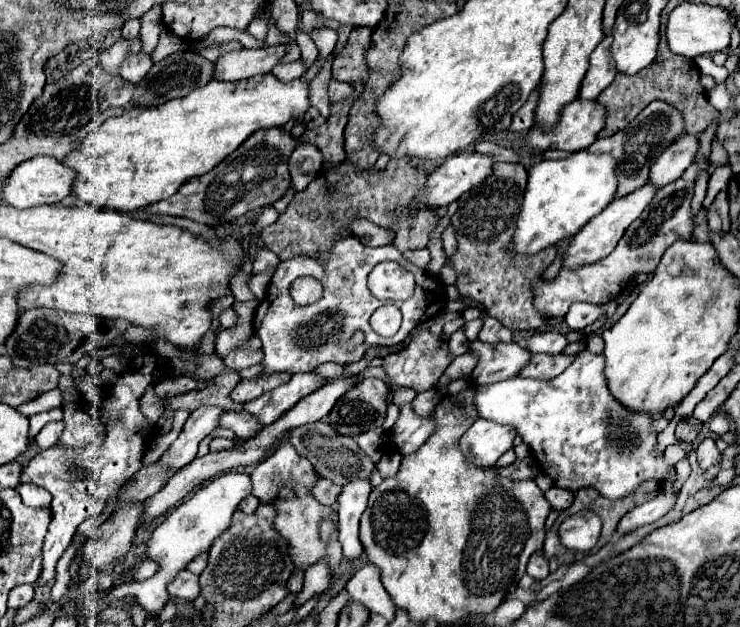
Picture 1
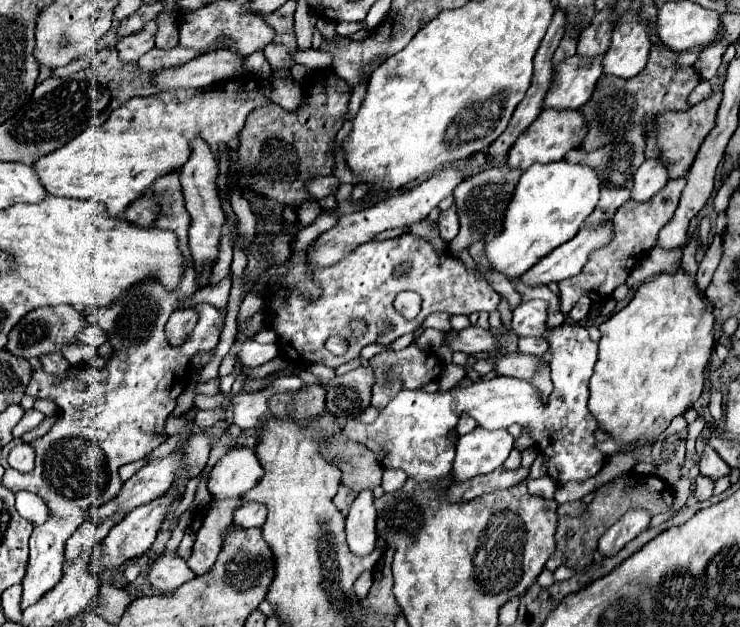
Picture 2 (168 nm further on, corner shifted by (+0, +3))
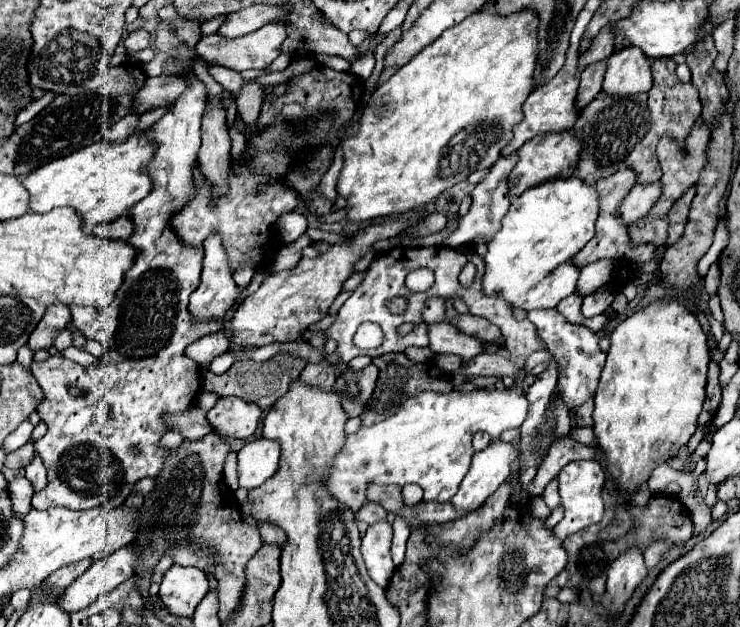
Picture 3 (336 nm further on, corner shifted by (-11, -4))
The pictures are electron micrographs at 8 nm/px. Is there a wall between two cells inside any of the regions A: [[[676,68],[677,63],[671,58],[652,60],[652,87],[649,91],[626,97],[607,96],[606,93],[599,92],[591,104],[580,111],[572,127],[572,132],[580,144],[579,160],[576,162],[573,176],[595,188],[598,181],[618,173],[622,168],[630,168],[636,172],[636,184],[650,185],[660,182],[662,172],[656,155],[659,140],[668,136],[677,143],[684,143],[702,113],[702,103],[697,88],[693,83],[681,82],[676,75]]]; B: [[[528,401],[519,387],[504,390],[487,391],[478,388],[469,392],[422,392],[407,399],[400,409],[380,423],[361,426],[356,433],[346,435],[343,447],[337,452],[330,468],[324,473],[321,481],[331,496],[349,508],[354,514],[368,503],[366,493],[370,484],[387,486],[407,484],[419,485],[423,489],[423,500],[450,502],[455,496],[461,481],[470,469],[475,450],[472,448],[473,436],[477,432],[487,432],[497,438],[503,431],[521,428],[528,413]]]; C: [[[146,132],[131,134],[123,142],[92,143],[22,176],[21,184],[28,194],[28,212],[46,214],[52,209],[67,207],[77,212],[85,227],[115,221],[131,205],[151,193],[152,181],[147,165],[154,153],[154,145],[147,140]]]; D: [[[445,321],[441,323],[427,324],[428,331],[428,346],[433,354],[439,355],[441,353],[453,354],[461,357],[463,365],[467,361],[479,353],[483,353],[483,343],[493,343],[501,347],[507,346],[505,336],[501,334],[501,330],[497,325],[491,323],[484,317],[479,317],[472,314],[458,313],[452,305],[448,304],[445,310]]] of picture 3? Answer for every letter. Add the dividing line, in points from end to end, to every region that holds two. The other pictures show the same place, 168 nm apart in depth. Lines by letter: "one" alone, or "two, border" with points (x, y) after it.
A: one
B: one
C: one
D: two, border (444, 321), (450, 322), (460, 331), (481, 338), (484, 341)

